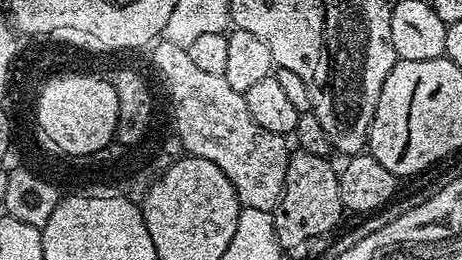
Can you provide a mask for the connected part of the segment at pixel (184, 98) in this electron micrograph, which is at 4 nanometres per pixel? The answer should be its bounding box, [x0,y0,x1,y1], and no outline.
[153,40,292,211]

